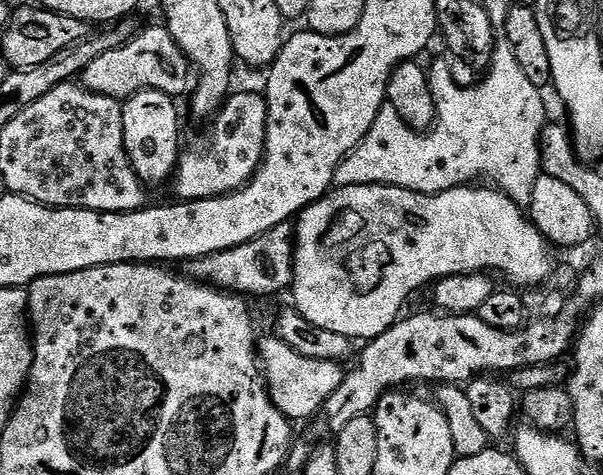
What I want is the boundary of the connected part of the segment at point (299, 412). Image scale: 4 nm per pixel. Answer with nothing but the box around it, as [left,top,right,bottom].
[260,338,344,422]

